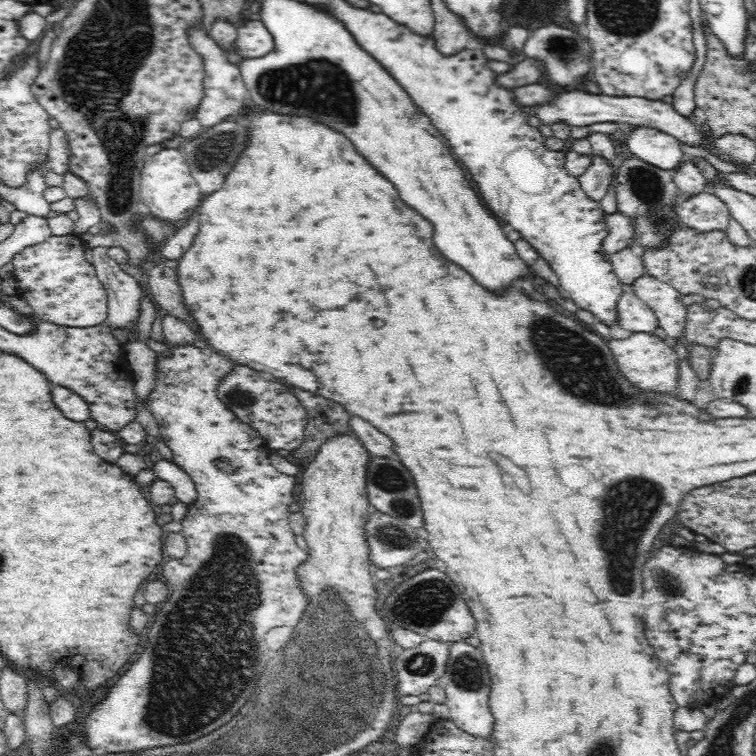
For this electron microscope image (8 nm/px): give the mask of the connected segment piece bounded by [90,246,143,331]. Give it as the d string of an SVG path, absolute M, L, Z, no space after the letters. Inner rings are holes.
M108 247L90 248L96 276L107 292L108 322L115 330L135 330L141 313L142 288L138 280L120 268L116 261L108 256Z

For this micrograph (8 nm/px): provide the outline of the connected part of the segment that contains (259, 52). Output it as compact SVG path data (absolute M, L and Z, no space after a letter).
M247 20L244 26L237 28L235 48L241 58L256 58L264 56L273 49L274 41L271 32L261 20Z

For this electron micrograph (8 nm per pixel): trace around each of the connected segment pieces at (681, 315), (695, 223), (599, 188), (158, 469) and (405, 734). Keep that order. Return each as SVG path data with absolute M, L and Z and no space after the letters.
M646 274L638 277L631 287L632 292L654 311L668 338L678 341L683 337L687 312L679 290Z
M699 192L692 198L681 200L675 206L675 212L682 226L700 233L725 231L731 216L724 201L711 192Z
M596 155L591 165L586 168L586 172L576 179L580 183L580 190L592 201L599 203L610 186L613 172L611 163L604 157Z
M158 460L154 463L153 473L158 480L165 480L174 489L175 501L192 502L196 498L196 489L192 479L176 463L168 460Z
M413 710L408 715L396 720L398 728L394 730L394 744L408 748L424 739L430 724L433 722L432 715Z

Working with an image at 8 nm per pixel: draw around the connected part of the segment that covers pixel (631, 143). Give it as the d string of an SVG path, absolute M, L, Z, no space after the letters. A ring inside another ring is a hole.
M635 127L626 138L626 146L634 158L670 172L687 159L677 138L657 128Z

